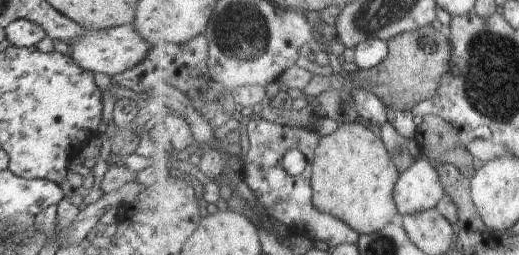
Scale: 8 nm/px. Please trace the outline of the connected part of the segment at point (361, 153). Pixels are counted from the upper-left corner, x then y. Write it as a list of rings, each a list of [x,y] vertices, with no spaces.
[[[366,121],[340,125],[335,133],[323,138],[317,150],[314,204],[346,221],[362,235],[380,232],[401,218],[396,187],[402,175],[375,127]]]

